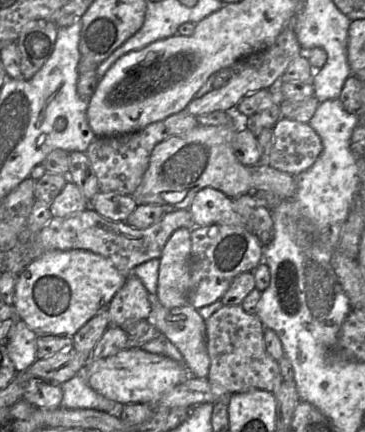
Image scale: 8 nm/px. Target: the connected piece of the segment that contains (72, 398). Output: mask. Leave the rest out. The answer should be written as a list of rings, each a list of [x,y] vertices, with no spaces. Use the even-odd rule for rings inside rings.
[[[80,374],[60,385],[63,391],[61,406],[64,408],[95,409],[118,416],[118,411],[124,405],[96,392]]]

